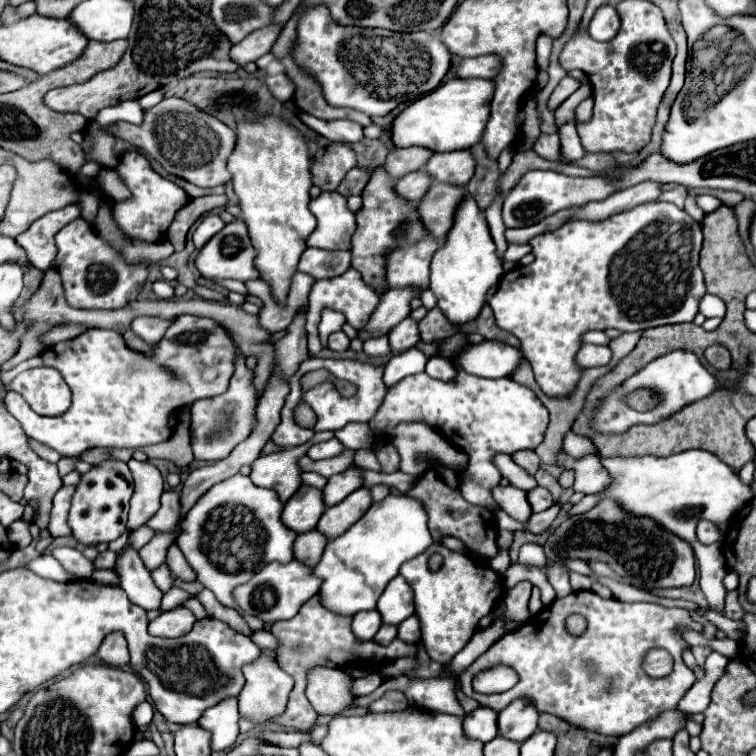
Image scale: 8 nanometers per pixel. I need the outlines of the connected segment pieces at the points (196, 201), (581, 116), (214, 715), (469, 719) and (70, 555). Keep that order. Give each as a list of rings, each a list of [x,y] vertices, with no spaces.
[[[226,194],[222,196],[202,196],[202,198],[192,198],[184,208],[180,208],[180,212],[176,212],[174,222],[168,228],[168,240],[172,242],[172,246],[176,250],[184,250],[184,242],[186,242],[186,234],[190,230],[190,226],[206,212],[214,210],[214,208],[224,208],[228,204]]]
[[[588,96],[580,106],[578,106],[578,112],[576,112],[576,122],[588,122],[590,116],[592,116],[592,108],[594,108],[594,98]]]
[[[238,698],[222,700],[220,704],[208,708],[202,718],[198,720],[202,728],[212,734],[212,750],[226,750],[230,748],[240,730],[238,730]]]
[[[478,706],[474,712],[464,716],[464,732],[468,738],[476,738],[482,742],[490,742],[498,736],[498,720],[496,710],[488,706]]]
[[[64,546],[64,548],[54,548],[52,550],[52,556],[64,566],[64,570],[68,572],[68,574],[72,574],[74,578],[82,578],[82,580],[88,580],[90,576],[92,576],[92,572],[94,572],[94,564],[88,560],[88,558],[84,558],[84,554],[80,552],[80,550],[76,550],[76,548],[68,548],[68,546]]]

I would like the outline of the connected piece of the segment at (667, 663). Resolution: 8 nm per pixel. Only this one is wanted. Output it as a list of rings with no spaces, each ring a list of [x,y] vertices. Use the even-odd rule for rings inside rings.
[[[650,650],[642,664],[644,672],[652,678],[666,676],[672,672],[672,656],[666,650]]]

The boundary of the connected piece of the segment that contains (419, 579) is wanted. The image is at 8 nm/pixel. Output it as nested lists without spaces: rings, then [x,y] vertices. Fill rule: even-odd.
[[[436,542],[432,548],[428,548],[428,552],[408,560],[400,568],[400,574],[414,590],[416,616],[422,624],[422,644],[426,646],[430,658],[442,664],[450,662],[452,656],[466,646],[476,630],[478,620],[486,616],[504,594],[502,578],[488,564],[474,562],[468,556],[452,552]],[[432,552],[440,552],[444,556],[444,566],[438,572],[428,570],[428,556]]]

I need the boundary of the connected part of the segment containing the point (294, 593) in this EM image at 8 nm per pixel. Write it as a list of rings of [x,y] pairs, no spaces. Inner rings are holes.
[[[292,560],[288,564],[272,562],[266,568],[262,568],[258,574],[254,574],[254,578],[250,582],[238,586],[234,596],[236,596],[238,606],[244,612],[262,618],[266,624],[272,624],[276,620],[290,620],[292,616],[296,616],[300,606],[308,598],[312,598],[314,594],[320,592],[320,586],[322,586],[322,580],[316,578],[312,574],[312,568],[306,566],[304,562],[300,562],[300,560]]]

